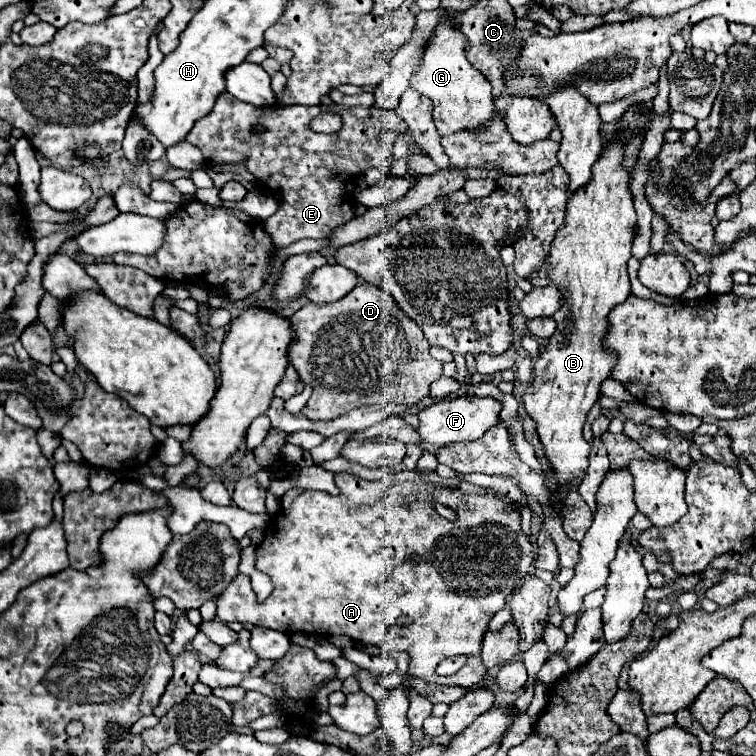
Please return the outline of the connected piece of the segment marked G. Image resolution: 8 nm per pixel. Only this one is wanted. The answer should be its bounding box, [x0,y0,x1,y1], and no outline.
[410,15,494,137]

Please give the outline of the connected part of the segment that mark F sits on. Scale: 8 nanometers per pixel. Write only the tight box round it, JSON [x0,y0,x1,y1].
[418,395,502,451]

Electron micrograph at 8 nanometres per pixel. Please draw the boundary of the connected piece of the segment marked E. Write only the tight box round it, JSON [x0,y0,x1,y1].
[188,93,408,249]

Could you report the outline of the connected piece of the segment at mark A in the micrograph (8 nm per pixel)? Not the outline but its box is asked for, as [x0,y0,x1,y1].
[218,473,534,689]

